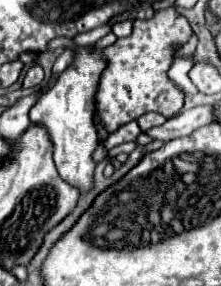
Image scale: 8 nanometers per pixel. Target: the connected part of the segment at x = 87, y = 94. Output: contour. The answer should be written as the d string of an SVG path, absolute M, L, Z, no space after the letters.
M58 37L50 42L50 47L59 47L59 45L74 48L78 50L78 54L74 62L60 74L54 88L44 96L40 96L40 100L32 106L30 120L40 122L48 128L54 144L54 162L60 176L72 186L80 188L80 192L86 192L92 188L92 172L96 166L92 160L92 152L98 144L98 132L94 128L94 100L96 100L98 78L106 68L106 58L94 48L88 50L74 46L72 40L66 37Z

